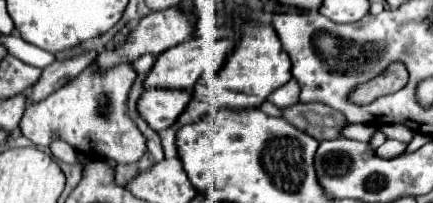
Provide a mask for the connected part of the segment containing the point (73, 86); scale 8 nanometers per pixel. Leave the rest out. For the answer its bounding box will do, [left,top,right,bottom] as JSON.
[19,62,147,164]

